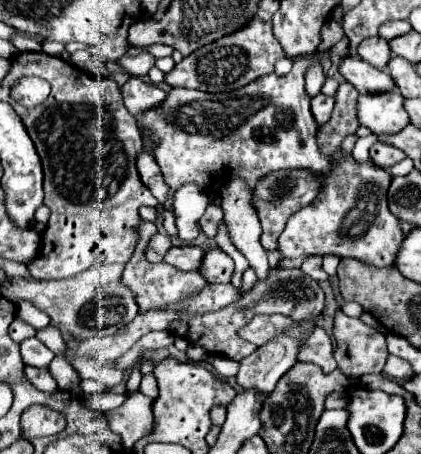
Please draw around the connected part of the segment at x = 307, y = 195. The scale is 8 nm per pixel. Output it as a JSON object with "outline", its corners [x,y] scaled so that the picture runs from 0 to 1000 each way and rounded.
{"outline":[[[675,372],[675,377],[646,377],[632,390],[622,390],[622,399],[613,399],[599,452],[622,491],[618,535],[632,553],[660,548],[660,522],[675,509],[689,474],[732,456],[746,443],[746,434],[755,434],[765,412],[765,390],[770,390],[765,381],[751,381],[741,372]]]}

